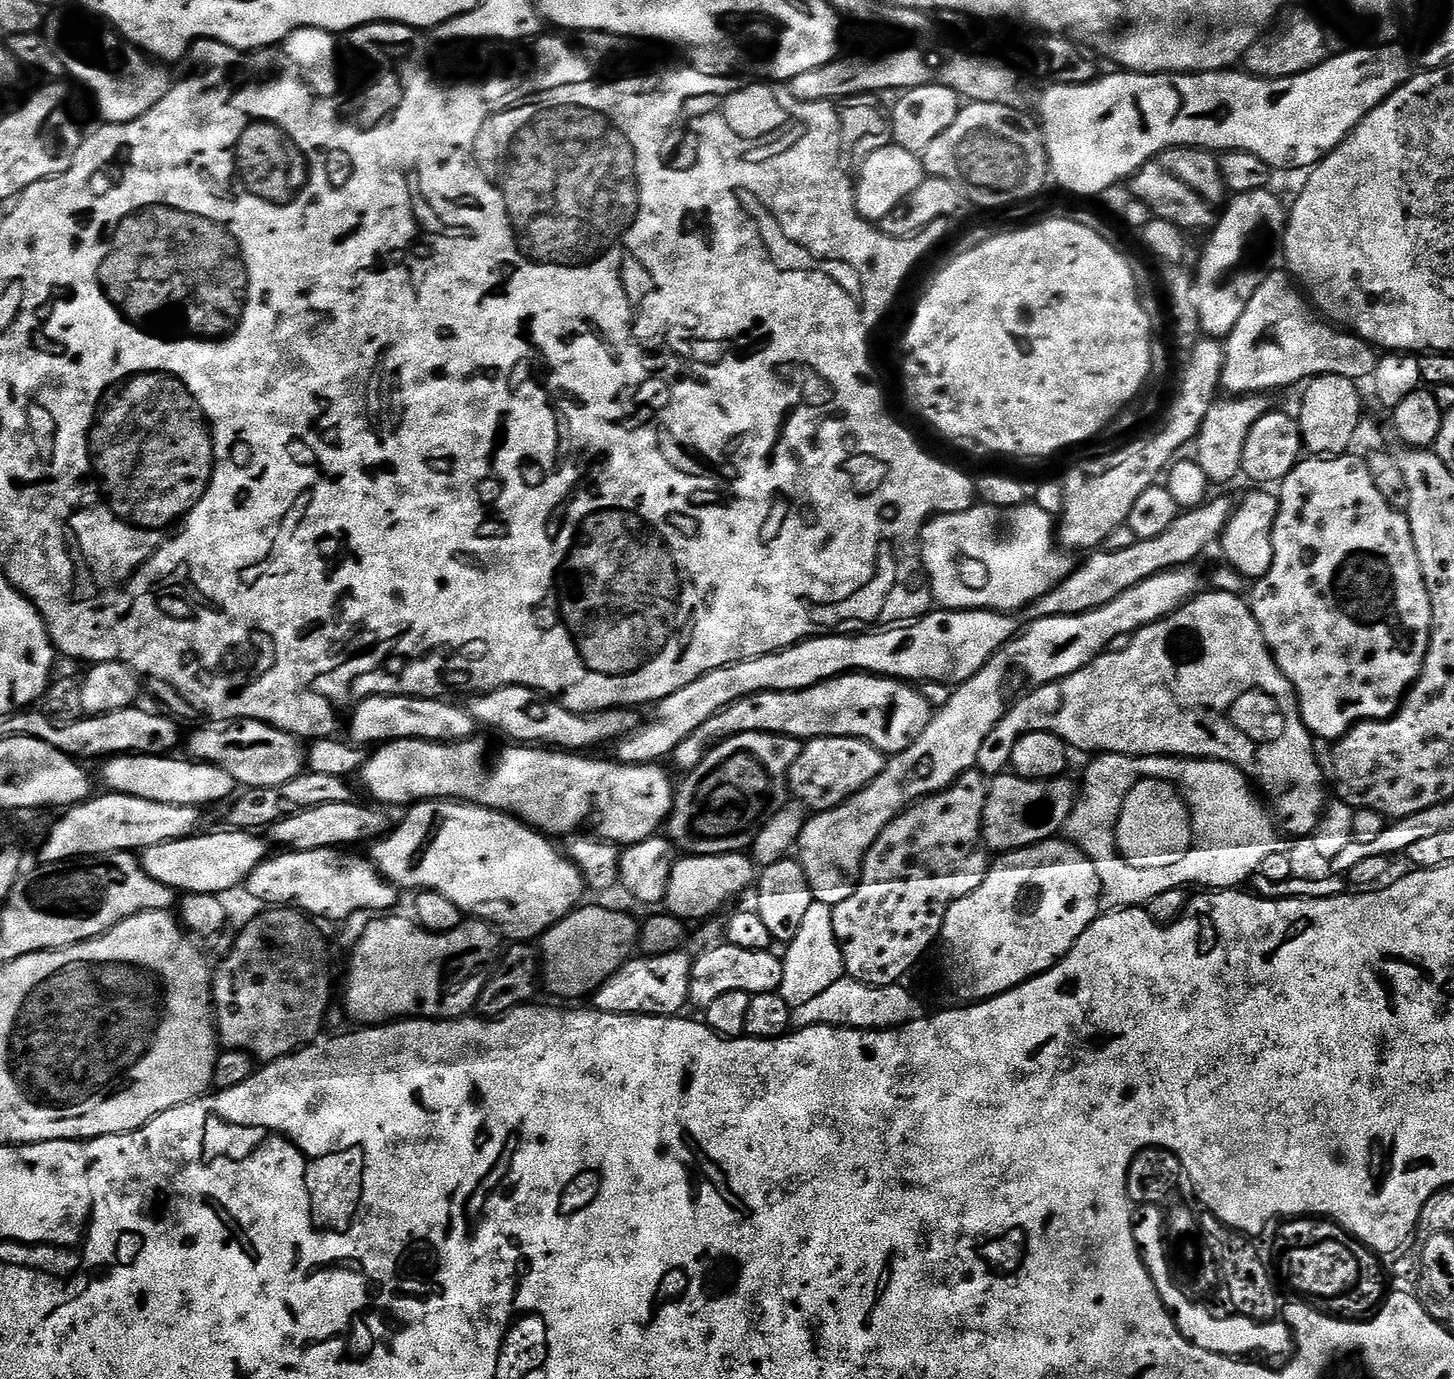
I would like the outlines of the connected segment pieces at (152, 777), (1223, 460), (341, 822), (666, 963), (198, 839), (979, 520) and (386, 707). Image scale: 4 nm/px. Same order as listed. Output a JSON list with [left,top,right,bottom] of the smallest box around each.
[[103,754,237,808],[1194,394,1270,485],[267,802,390,852],[594,950,692,1016],[142,831,270,894],[920,502,1075,614],[351,696,478,746]]

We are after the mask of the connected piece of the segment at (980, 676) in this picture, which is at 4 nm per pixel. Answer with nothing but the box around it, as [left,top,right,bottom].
[798,566,1201,906]

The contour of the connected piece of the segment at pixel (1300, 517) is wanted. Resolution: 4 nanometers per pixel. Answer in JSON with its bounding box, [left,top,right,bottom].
[1250,454,1432,742]

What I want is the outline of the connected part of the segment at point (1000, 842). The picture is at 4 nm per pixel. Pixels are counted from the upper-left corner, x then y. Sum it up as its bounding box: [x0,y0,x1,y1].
[984,774,1077,854]

